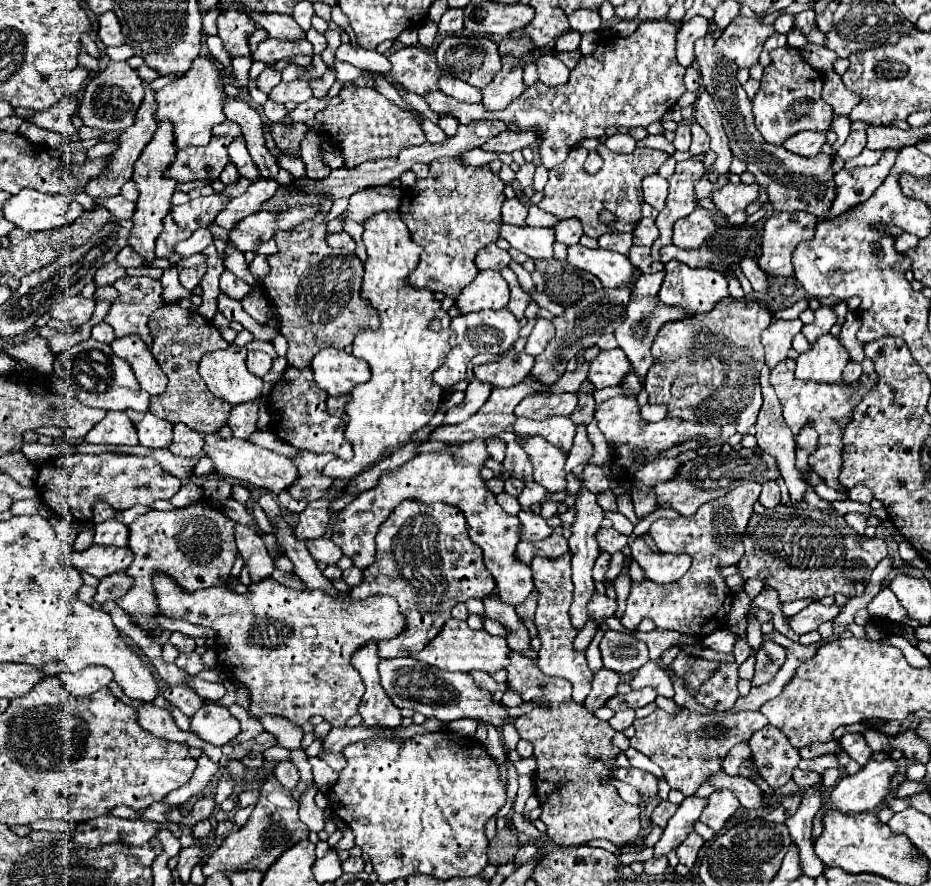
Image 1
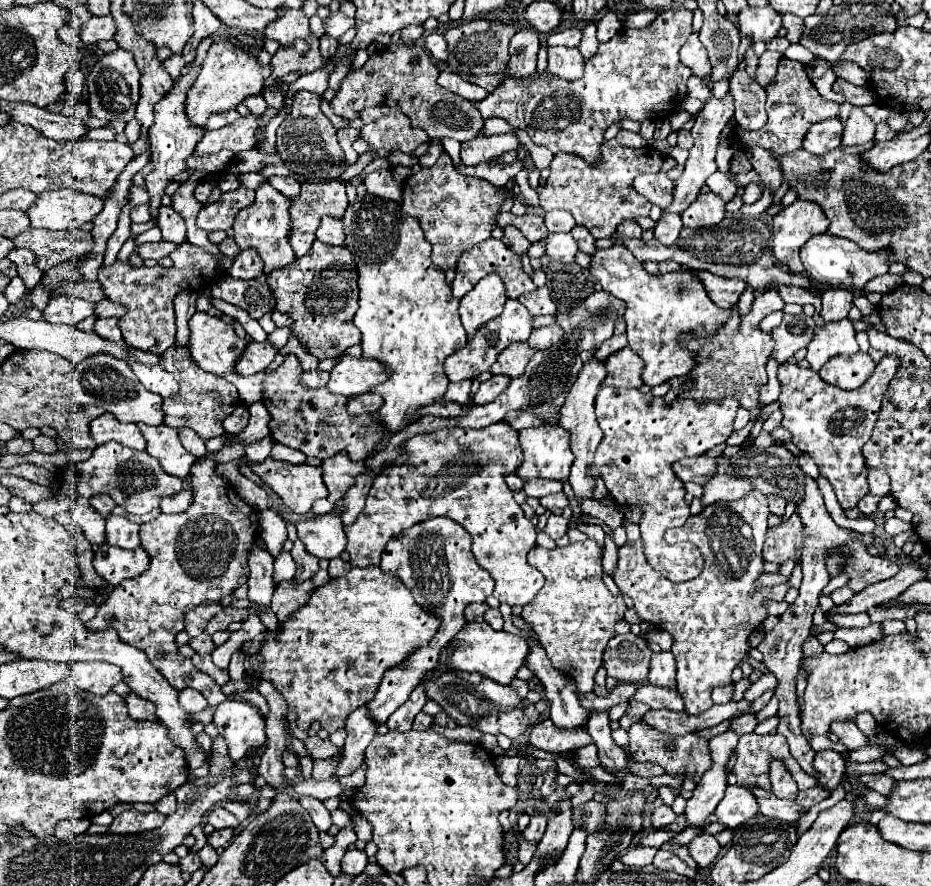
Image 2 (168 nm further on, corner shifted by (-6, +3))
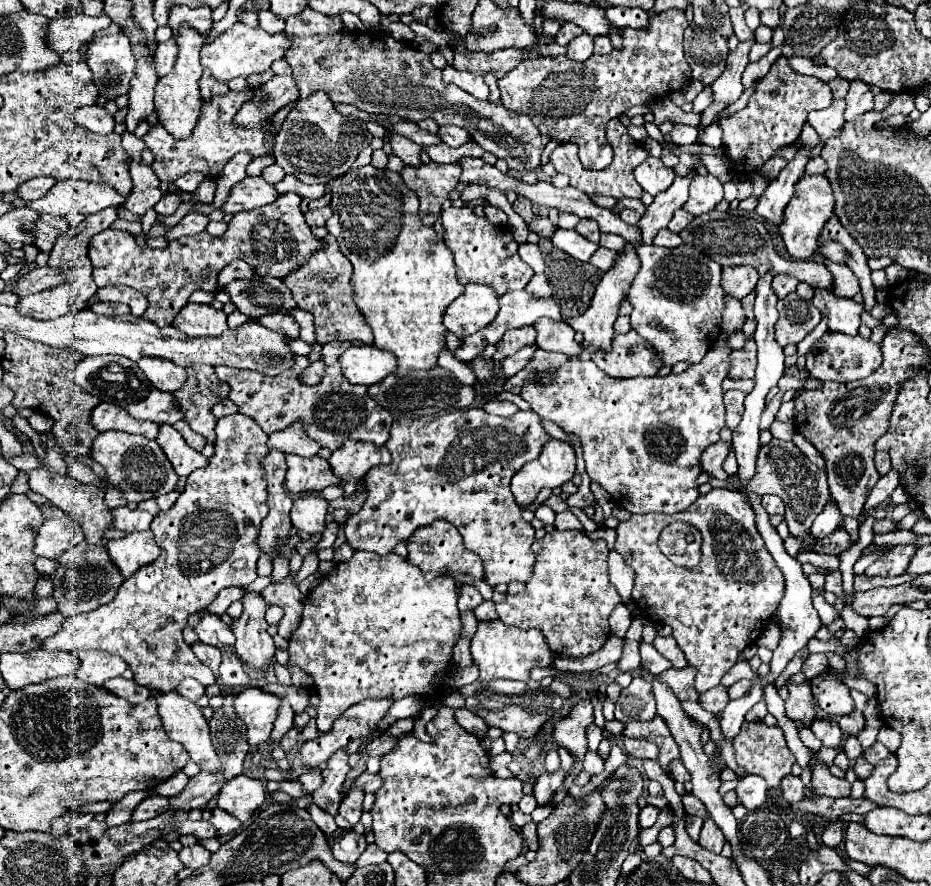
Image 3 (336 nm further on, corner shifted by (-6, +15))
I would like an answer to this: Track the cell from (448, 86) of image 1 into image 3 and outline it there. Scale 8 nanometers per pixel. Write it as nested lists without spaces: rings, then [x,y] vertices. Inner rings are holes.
[[[446,66],[442,70],[442,74],[444,74],[446,82],[452,82],[452,84],[460,86],[462,90],[466,90],[472,96],[476,96],[478,100],[486,100],[488,98],[488,86],[486,86],[482,76],[476,76],[476,74],[470,74],[470,72],[460,72],[460,70],[452,68],[452,66]]]

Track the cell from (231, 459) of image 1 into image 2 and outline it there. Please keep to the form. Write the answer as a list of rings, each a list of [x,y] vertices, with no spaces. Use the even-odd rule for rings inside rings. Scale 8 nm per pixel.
[[[270,458],[250,468],[266,482],[266,486],[270,486],[282,498],[282,502],[294,514],[310,512],[312,504],[318,498],[328,496],[320,468],[308,466],[308,464],[294,466],[294,464],[270,460]]]

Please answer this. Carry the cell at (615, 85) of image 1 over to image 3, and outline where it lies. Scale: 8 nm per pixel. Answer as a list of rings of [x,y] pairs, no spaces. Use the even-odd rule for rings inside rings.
[[[670,8],[650,16],[646,28],[624,28],[622,48],[606,56],[592,54],[586,62],[574,62],[566,56],[546,56],[522,60],[500,80],[502,104],[508,110],[530,116],[534,126],[558,142],[574,142],[580,148],[584,168],[602,170],[612,162],[612,146],[606,142],[606,124],[624,110],[638,104],[656,104],[670,92],[680,90],[692,78],[684,58],[682,34],[688,20],[682,10]],[[588,74],[594,74],[594,90],[588,98]]]

